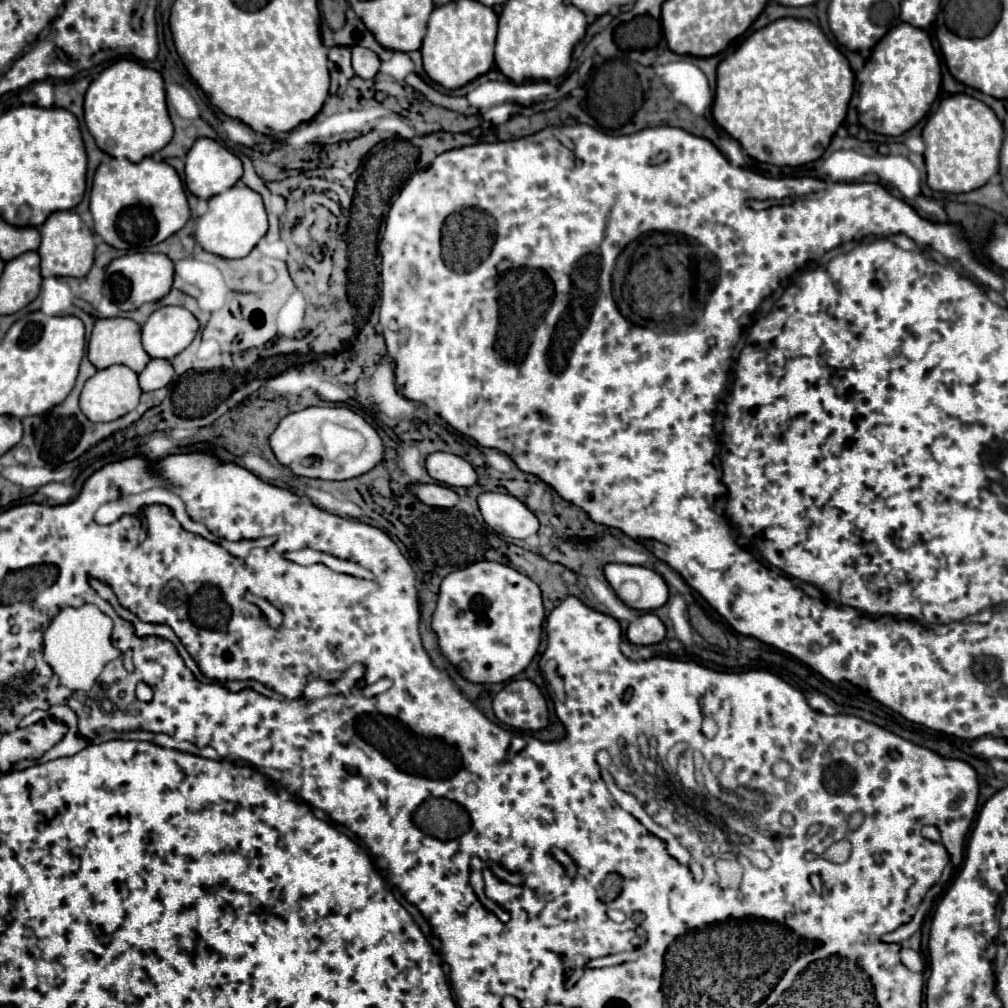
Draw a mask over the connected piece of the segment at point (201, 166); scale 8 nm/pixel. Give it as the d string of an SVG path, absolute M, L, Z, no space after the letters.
M198 139L186 155L186 187L200 199L210 199L242 177L242 161L214 139Z

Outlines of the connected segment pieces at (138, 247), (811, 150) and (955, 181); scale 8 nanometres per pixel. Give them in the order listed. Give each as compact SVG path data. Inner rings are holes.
M108 157L94 175L90 193L90 213L94 217L96 233L112 247L124 251L144 251L162 243L180 231L190 219L190 209L182 181L174 167L152 157L140 163ZM150 215L156 223L150 221Z
M784 17L752 33L742 41L740 49L718 65L712 117L744 147L752 159L770 165L798 167L820 159L830 145L832 135L846 117L852 85L854 73L846 57L826 39L822 29L806 19Z
M960 93L960 95L950 95L950 97L942 99L936 113L928 117L928 121L922 129L922 139L926 143L926 151L924 151L926 173L928 173L926 183L934 191L968 193L968 191L980 189L982 185L988 183L988 179L992 175L998 173L998 157L1000 157L1002 141L1004 141L1004 127L988 105L984 105L982 101L978 101L970 95Z

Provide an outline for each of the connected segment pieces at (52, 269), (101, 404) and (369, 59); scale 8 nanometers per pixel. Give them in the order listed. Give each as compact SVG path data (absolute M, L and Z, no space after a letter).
M58 211L52 213L38 231L42 235L42 243L38 255L42 259L40 273L42 277L84 277L94 261L94 235L82 223L76 211Z
M112 365L108 369L96 371L94 377L90 377L84 385L84 391L80 395L82 399L82 413L92 421L92 423L108 423L114 419L120 419L122 415L130 413L136 409L140 401L140 385L138 385L138 375L124 365Z
M352 47L352 67L358 77L362 79L372 79L378 73L380 59L374 51L364 49L364 47Z

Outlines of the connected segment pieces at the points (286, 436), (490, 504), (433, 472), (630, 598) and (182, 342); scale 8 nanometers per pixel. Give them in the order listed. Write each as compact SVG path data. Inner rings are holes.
M306 407L302 411L290 413L278 423L278 427L270 435L268 443L270 443L270 449L274 451L278 463L288 467L298 477L318 477L318 479L338 479L338 481L352 479L362 473L368 473L372 467L376 467L382 461L382 455L384 455L384 447L382 447L378 433L366 423L361 413L354 413L346 407ZM326 421L336 423L340 427L354 429L356 433L360 433L362 441L364 441L362 449L356 451L356 455L344 451L336 459L330 459L328 451L322 443L322 433L320 433L322 425Z
M480 493L478 495L480 513L496 533L516 539L528 539L538 533L536 515L516 497L506 493Z
M430 453L426 457L426 469L432 479L448 487L472 487L478 481L474 467L452 453Z
M608 563L604 565L604 577L618 597L632 609L652 611L662 607L668 599L666 581L648 567Z
M160 307L142 325L142 347L150 359L174 359L194 339L196 317L184 307Z

